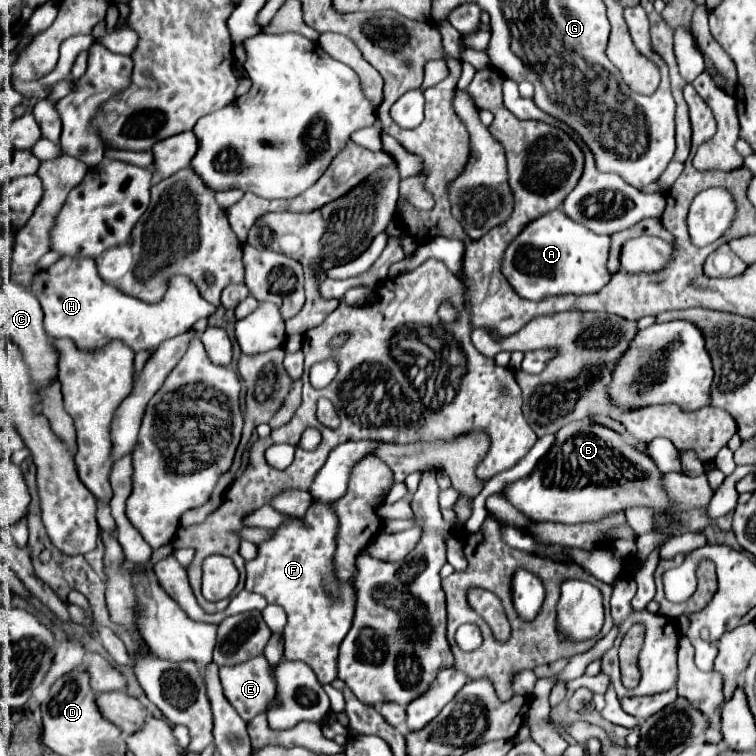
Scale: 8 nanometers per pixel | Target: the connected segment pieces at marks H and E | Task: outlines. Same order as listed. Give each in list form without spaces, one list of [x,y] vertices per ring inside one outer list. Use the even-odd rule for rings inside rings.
[[[60,258],[56,264],[36,274],[32,290],[44,310],[44,330],[52,338],[70,338],[80,350],[98,350],[112,340],[124,342],[132,352],[156,352],[160,342],[192,328],[200,318],[208,318],[216,306],[206,302],[190,278],[173,276],[166,294],[156,304],[130,298],[98,276],[92,258]]]
[[[264,654],[240,666],[220,666],[220,682],[224,696],[246,722],[262,714],[276,692],[270,664]]]

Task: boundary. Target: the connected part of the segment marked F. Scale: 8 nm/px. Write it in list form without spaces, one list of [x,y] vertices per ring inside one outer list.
[[[316,502],[316,506],[310,508],[308,514],[304,516],[304,524],[302,524],[300,518],[290,518],[284,526],[280,526],[280,528],[276,530],[276,536],[274,536],[272,540],[260,544],[258,558],[252,560],[252,562],[246,562],[246,572],[248,572],[248,576],[246,576],[246,588],[248,588],[250,592],[262,594],[262,596],[268,600],[268,604],[280,604],[280,606],[286,610],[286,614],[288,614],[288,630],[284,630],[284,658],[286,658],[286,660],[302,660],[302,662],[306,662],[306,664],[316,672],[320,684],[328,684],[328,682],[332,682],[332,680],[336,678],[338,646],[340,646],[340,642],[344,640],[344,636],[348,634],[348,630],[350,630],[350,626],[352,626],[354,608],[356,608],[356,588],[352,586],[352,582],[340,582],[340,580],[336,578],[336,572],[334,572],[334,550],[336,550],[336,542],[334,542],[334,540],[336,540],[337,529],[338,518],[336,510],[332,510],[330,502]]]

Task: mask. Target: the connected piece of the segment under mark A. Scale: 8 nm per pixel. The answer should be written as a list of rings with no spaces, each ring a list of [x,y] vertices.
[[[560,208],[530,222],[508,246],[502,260],[502,274],[512,288],[528,300],[548,296],[588,296],[600,292],[612,278],[606,268],[610,236],[594,234],[586,226],[572,222]]]

